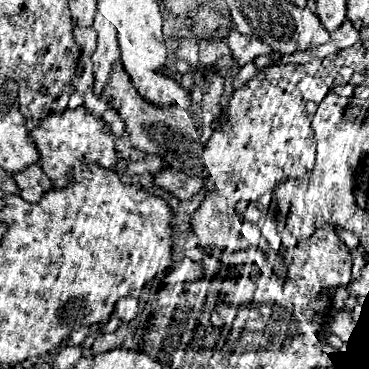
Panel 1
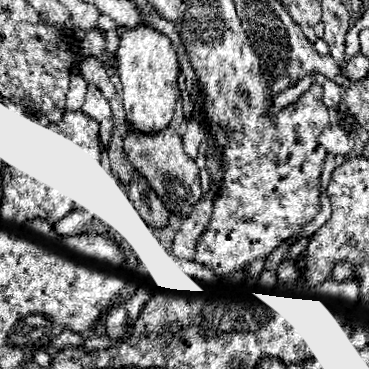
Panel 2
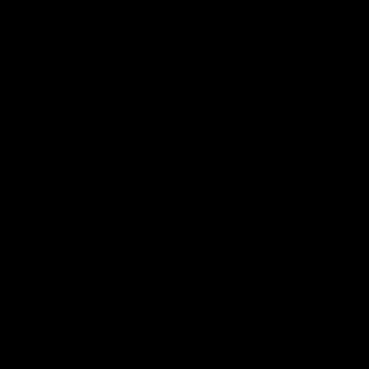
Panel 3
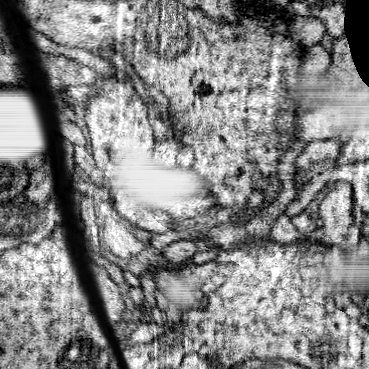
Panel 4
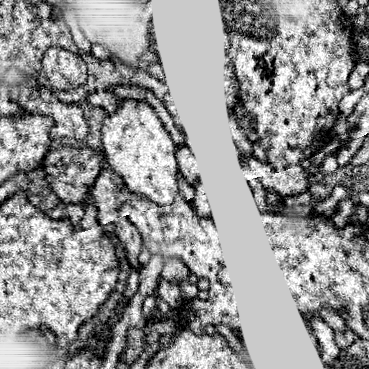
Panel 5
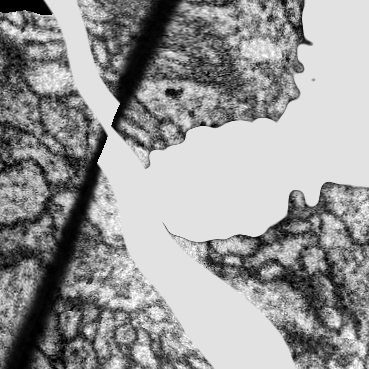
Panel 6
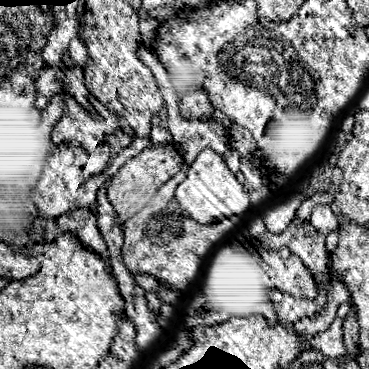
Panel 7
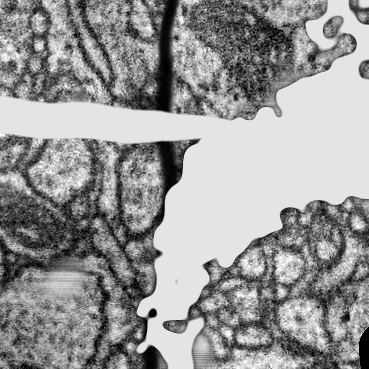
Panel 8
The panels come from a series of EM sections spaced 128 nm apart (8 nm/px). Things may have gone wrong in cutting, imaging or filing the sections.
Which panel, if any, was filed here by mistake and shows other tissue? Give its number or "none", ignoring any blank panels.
none

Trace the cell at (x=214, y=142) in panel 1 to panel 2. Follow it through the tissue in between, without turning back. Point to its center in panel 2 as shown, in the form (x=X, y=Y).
(x=266, y=202)

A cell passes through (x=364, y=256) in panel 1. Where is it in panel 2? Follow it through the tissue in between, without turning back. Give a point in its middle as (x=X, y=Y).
(x=368, y=277)

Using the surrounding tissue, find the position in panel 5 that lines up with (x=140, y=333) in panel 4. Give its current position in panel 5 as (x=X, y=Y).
(x=132, y=307)

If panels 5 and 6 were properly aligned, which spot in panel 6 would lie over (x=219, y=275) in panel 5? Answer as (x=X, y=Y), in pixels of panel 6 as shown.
(x=148, y=311)

